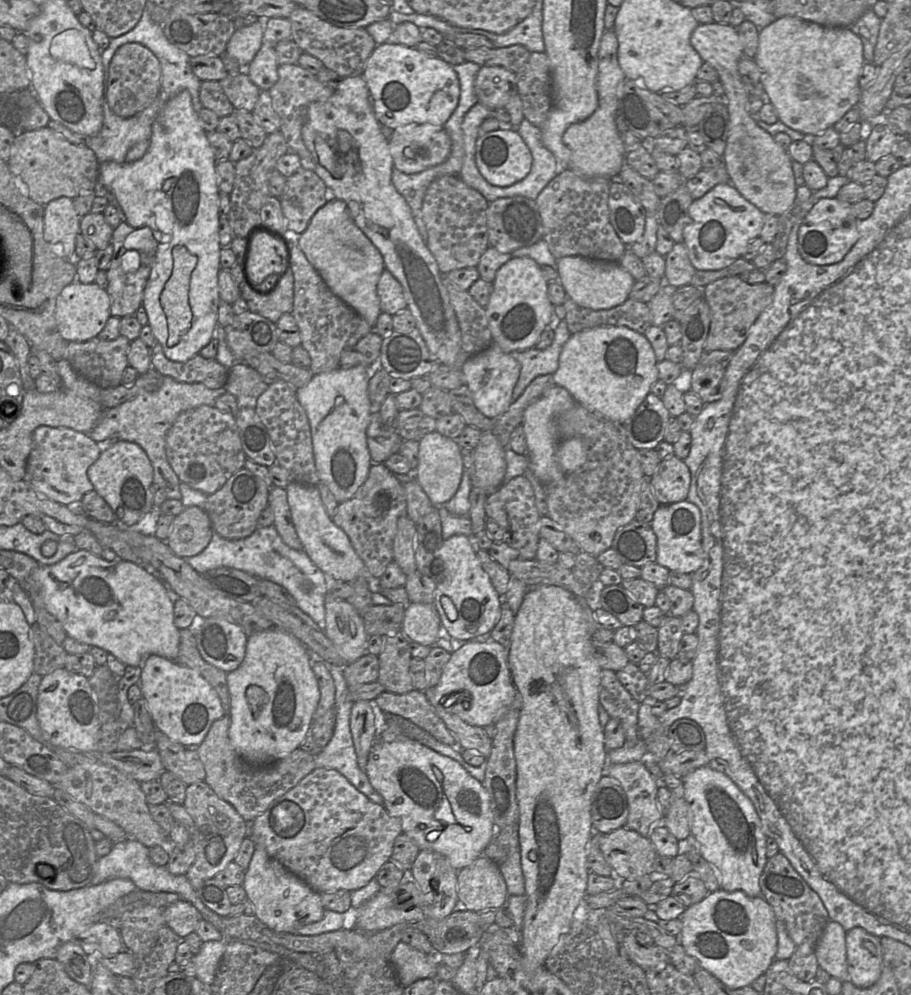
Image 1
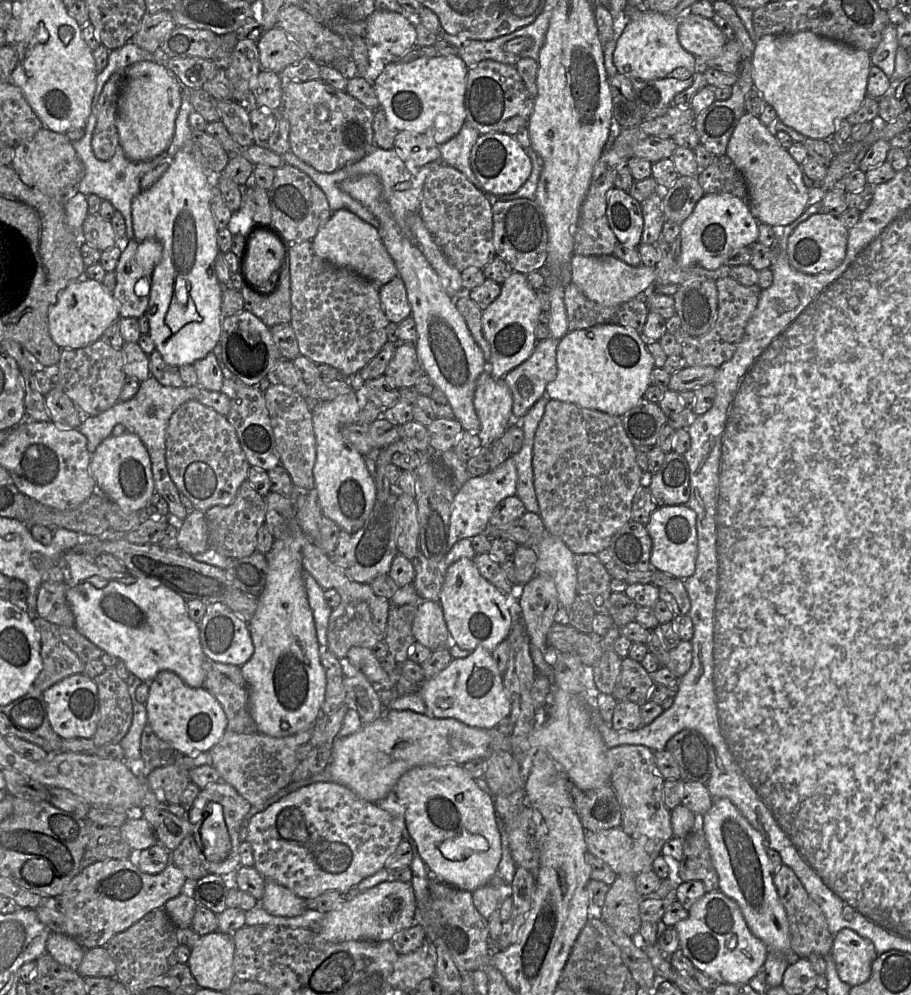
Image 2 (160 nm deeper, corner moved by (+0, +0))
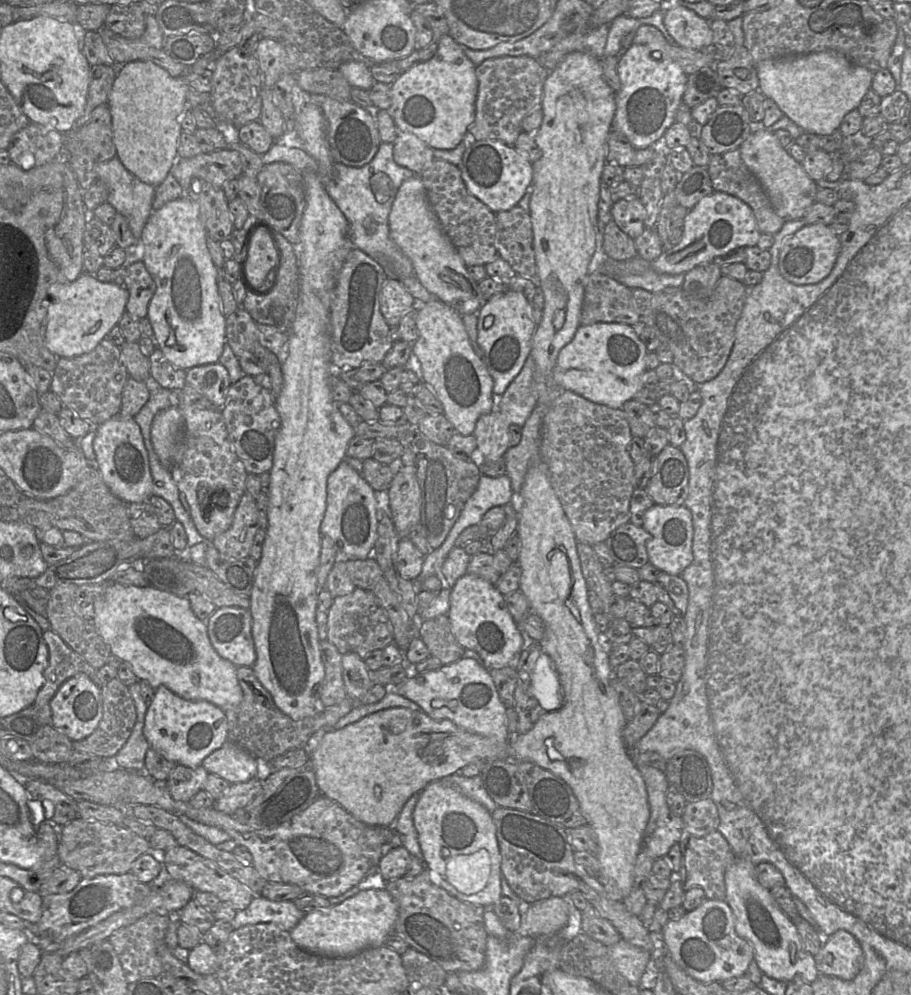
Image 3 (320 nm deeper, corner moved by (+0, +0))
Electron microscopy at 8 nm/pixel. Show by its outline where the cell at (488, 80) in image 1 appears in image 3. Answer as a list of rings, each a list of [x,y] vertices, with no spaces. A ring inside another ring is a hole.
[[[527,55],[490,58],[476,66],[478,92],[475,119],[468,132],[476,140],[499,140],[514,146],[523,131],[523,119],[541,103],[548,74],[549,71],[537,59]]]

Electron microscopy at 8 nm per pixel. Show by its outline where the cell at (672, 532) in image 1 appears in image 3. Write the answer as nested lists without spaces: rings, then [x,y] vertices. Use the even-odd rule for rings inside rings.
[[[653,505],[644,515],[644,530],[650,535],[646,543],[648,563],[661,573],[680,576],[693,561],[692,514],[684,506]]]

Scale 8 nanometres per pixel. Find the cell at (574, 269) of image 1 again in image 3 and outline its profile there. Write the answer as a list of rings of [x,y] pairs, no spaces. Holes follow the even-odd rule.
[[[714,191],[703,197],[685,217],[680,242],[649,262],[639,256],[630,260],[618,261],[609,259],[597,272],[610,277],[629,274],[642,274],[652,268],[657,273],[676,275],[685,274],[694,267],[713,262],[713,260],[734,248],[757,246],[761,232],[758,229],[755,215],[748,204],[730,194]]]

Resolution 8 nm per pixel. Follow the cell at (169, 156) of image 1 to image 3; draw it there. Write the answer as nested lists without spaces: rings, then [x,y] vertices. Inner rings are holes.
[[[182,196],[151,212],[139,240],[143,244],[143,262],[156,284],[147,313],[154,337],[167,361],[185,370],[219,362],[226,343],[226,316],[221,308],[216,266],[207,247],[207,237],[199,205]]]

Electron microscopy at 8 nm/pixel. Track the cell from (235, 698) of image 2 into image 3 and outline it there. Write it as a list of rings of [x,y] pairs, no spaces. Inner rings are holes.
[[[237,667],[237,679],[242,690],[242,701],[229,707],[224,712],[228,724],[228,741],[246,750],[248,753],[265,761],[271,761],[276,756],[294,748],[304,748],[314,730],[315,716],[293,720],[282,713],[275,705],[271,694],[256,677],[252,667]]]

